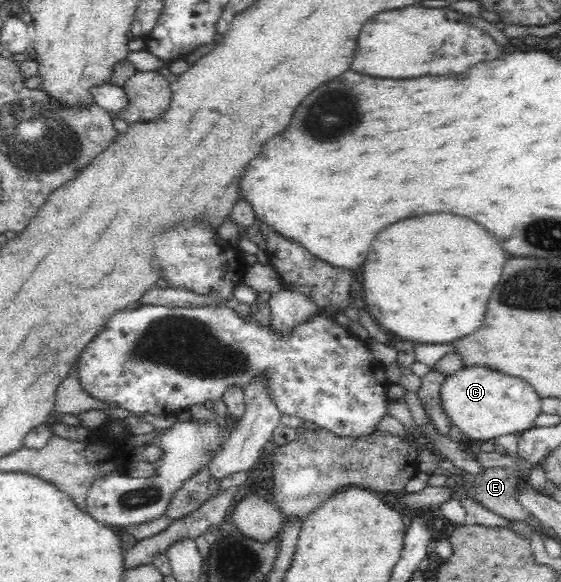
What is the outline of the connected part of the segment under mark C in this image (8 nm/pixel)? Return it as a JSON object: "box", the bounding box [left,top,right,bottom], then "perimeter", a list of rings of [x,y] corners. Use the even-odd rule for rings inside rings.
{"box":[440,365,542,441],"perimeter":[[[486,365],[464,367],[457,373],[447,376],[443,385],[440,387],[440,398],[445,414],[449,417],[452,424],[455,424],[462,431],[466,441],[492,441],[501,435],[511,435],[532,429],[535,427],[536,419],[542,413],[540,404],[541,397],[533,391],[529,383],[515,375],[507,375],[503,371]]]}

